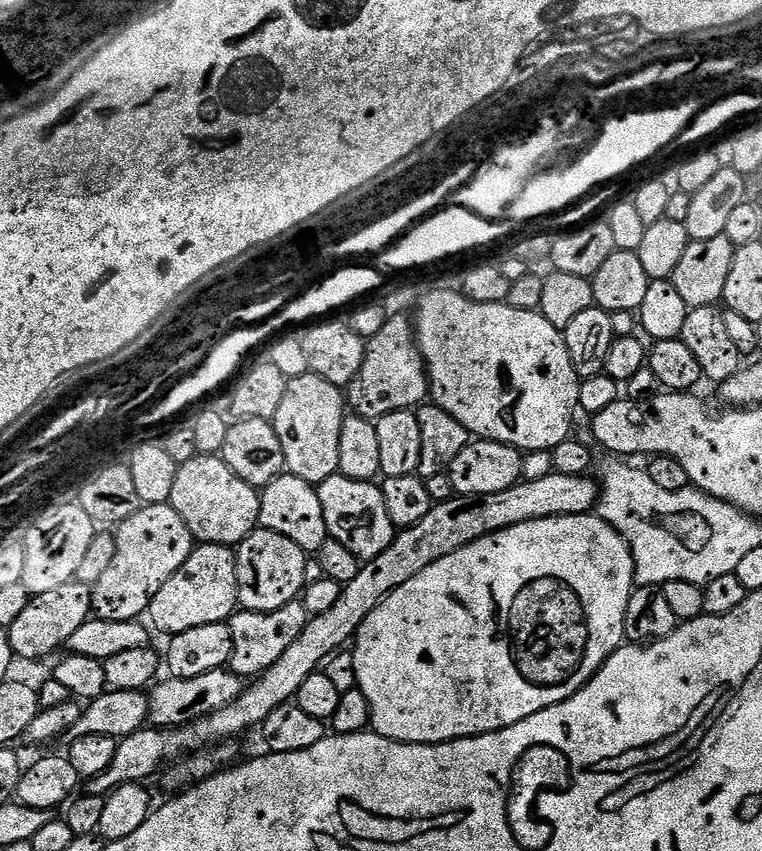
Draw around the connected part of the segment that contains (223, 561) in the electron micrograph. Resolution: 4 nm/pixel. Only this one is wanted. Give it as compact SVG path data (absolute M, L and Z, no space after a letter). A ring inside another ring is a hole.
M197 543L190 558L154 594L146 616L152 619L151 627L165 632L171 638L194 626L210 626L231 621L238 608L238 574L236 573L236 553L227 544Z

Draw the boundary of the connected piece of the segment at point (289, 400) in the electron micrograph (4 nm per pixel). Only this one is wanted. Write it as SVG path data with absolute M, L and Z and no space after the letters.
M310 371L305 376L291 377L286 386L286 394L282 394L278 414L274 414L270 422L278 434L278 442L282 442L285 469L313 486L337 475L340 471L338 441L342 438L345 415L346 396L341 388Z

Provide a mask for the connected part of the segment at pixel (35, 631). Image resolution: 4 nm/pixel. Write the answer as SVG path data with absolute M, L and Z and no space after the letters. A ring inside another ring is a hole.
M63 584L58 586L58 590L31 597L26 610L22 610L18 619L7 628L13 657L40 660L59 648L63 649L70 634L74 634L74 630L78 630L78 626L85 624L92 615L92 589L86 584Z

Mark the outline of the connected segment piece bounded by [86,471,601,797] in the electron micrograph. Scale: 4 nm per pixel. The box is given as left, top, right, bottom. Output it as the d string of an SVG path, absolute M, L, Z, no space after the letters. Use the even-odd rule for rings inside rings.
M554 471L538 482L521 479L519 484L510 486L506 490L498 490L498 494L455 495L446 502L433 504L430 514L426 514L426 518L422 518L422 522L414 522L414 526L397 531L392 537L392 544L389 548L382 550L382 554L378 554L374 559L361 563L358 574L354 574L354 578L350 578L350 582L341 587L338 602L334 602L334 606L330 606L330 610L326 610L326 614L311 617L306 630L302 630L302 634L298 634L298 638L294 638L292 645L286 649L286 654L282 654L282 658L278 658L278 662L274 662L274 666L267 668L261 676L255 677L251 684L245 687L244 693L234 702L230 702L230 706L222 706L222 710L201 720L196 720L193 724L183 724L181 728L145 726L139 728L134 734L124 737L116 745L114 762L102 774L87 781L87 794L105 797L123 784L138 784L147 781L147 776L154 775L156 771L157 775L165 766L183 760L184 757L191 756L194 752L202 752L217 744L235 741L237 739L235 736L242 735L247 728L259 729L264 720L270 718L272 711L278 710L278 706L295 701L302 682L306 682L306 678L310 678L310 674L317 672L325 661L339 653L355 637L362 622L366 622L366 618L370 618L370 614L380 605L381 600L394 590L398 590L398 586L402 586L402 582L410 582L410 578L414 578L414 574L422 574L422 570L426 570L426 566L438 562L438 558L446 558L446 554L454 554L454 550L462 550L462 546L470 546L470 542L474 542L478 538L486 538L498 530L506 530L510 526L518 526L522 522L534 522L542 518L589 515L597 507L601 490L601 485L597 481L595 484L590 477L591 475L588 474L567 476Z

